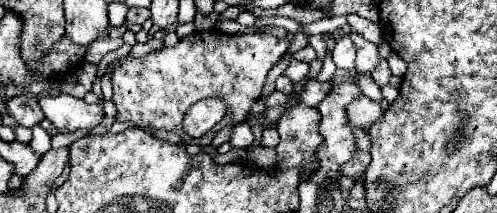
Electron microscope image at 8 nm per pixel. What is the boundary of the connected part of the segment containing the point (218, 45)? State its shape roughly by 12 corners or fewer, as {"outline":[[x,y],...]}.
{"outline":[[193,32],[111,62],[117,122],[167,130],[203,98],[247,118],[289,48],[269,34]]}

